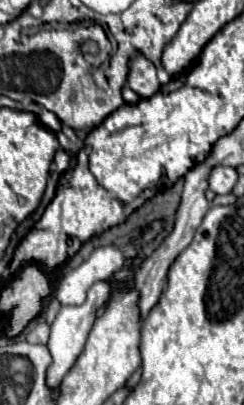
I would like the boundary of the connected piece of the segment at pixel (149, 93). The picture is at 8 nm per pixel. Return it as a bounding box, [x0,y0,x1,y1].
[129,55,161,99]

